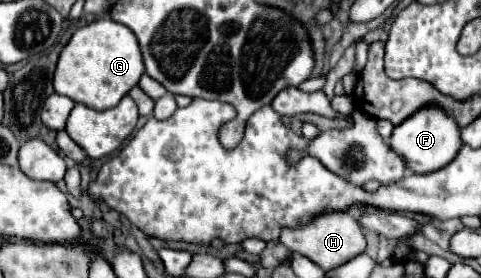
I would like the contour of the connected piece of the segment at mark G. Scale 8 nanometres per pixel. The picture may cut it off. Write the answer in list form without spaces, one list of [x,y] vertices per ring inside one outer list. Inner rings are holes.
[[[109,16],[99,18],[83,28],[77,28],[71,40],[63,46],[53,76],[57,94],[73,98],[73,102],[85,104],[93,110],[107,110],[119,104],[119,100],[135,86],[145,72],[137,38],[127,26],[113,22]]]

